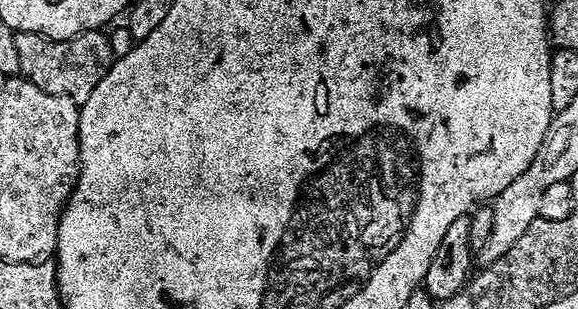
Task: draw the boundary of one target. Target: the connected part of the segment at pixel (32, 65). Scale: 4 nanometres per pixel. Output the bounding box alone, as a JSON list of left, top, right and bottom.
[16,31,113,105]

